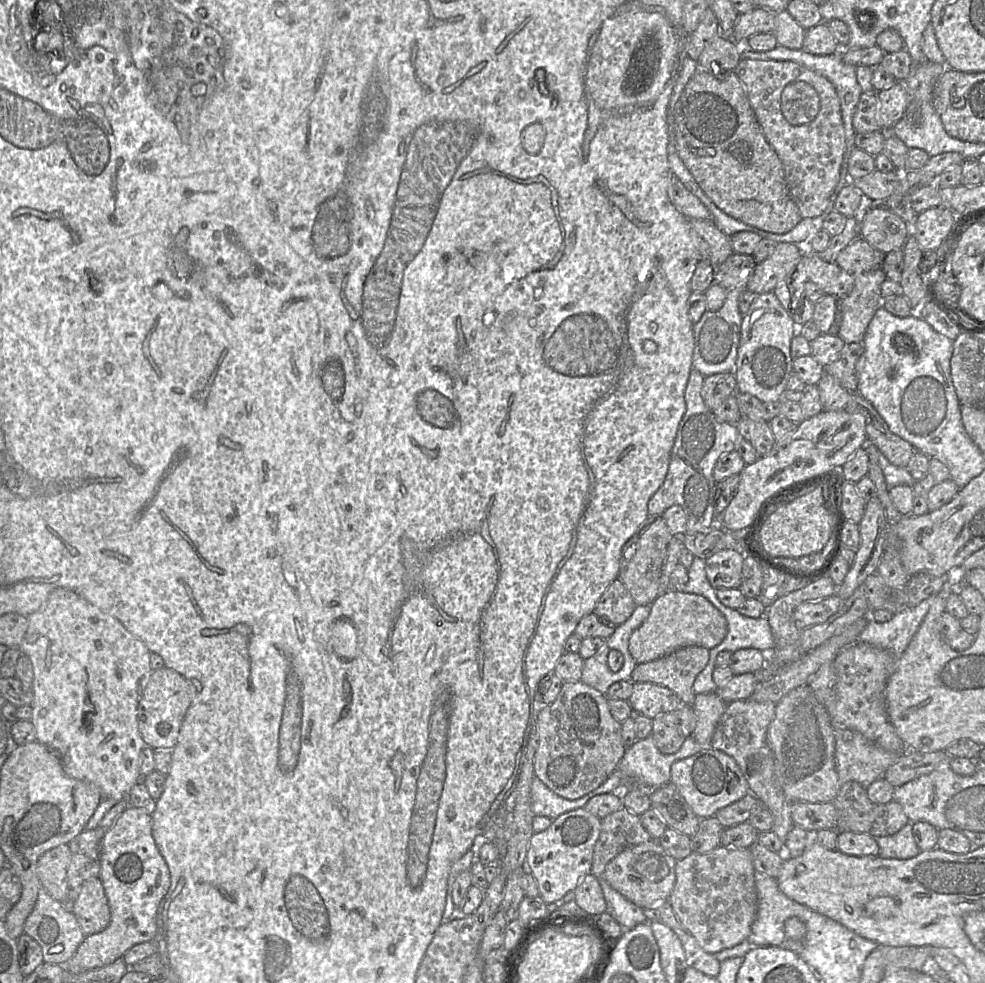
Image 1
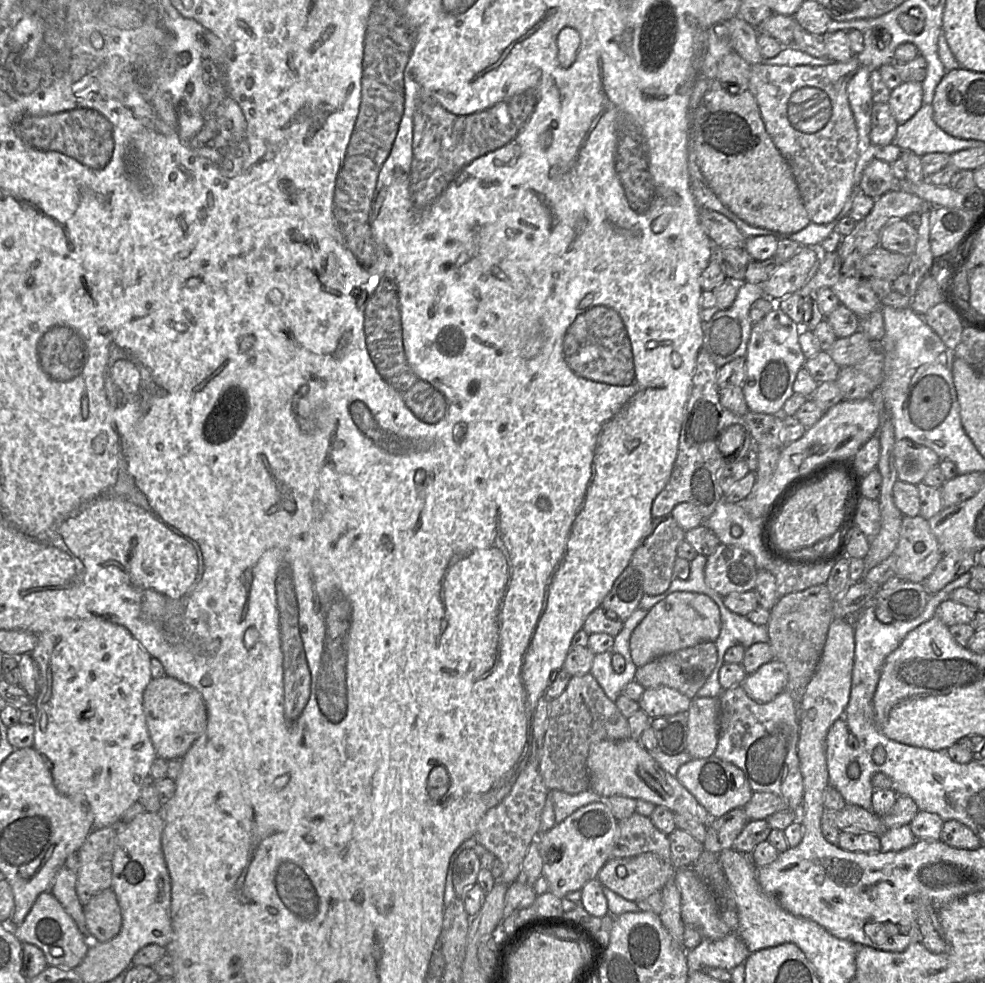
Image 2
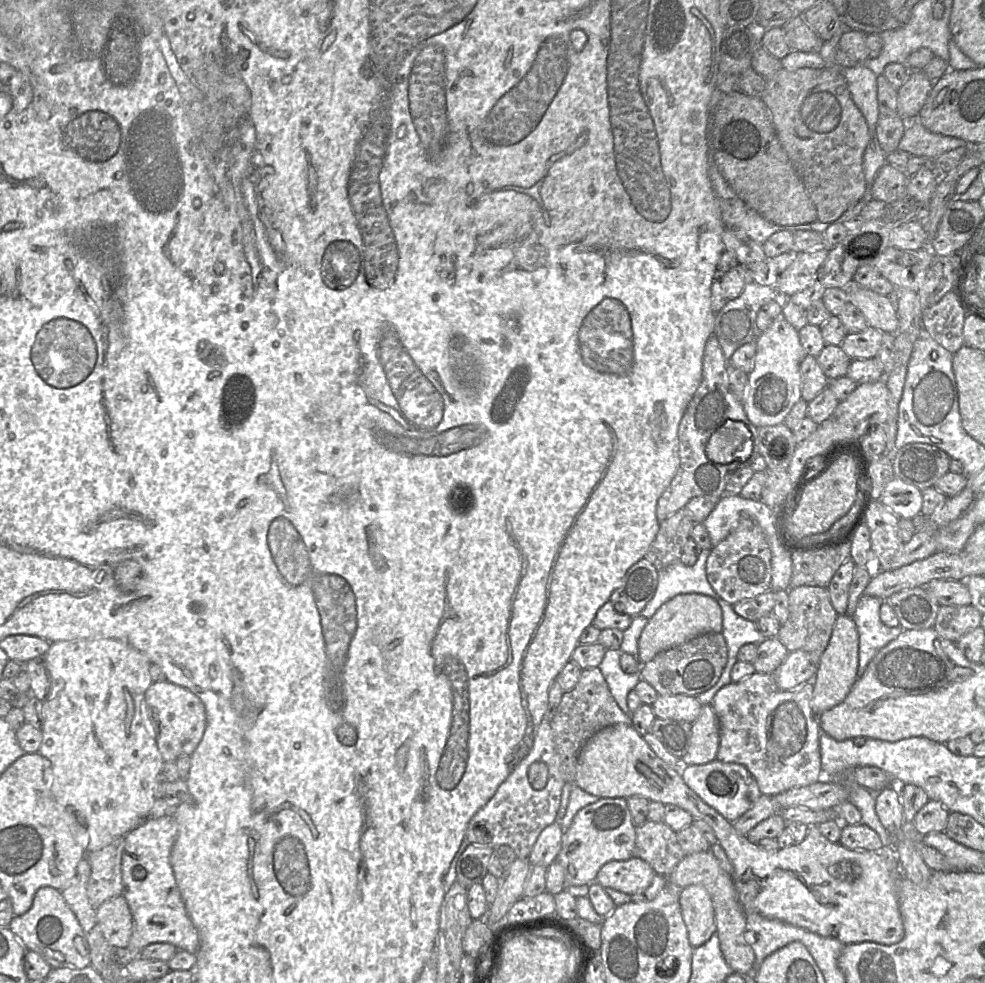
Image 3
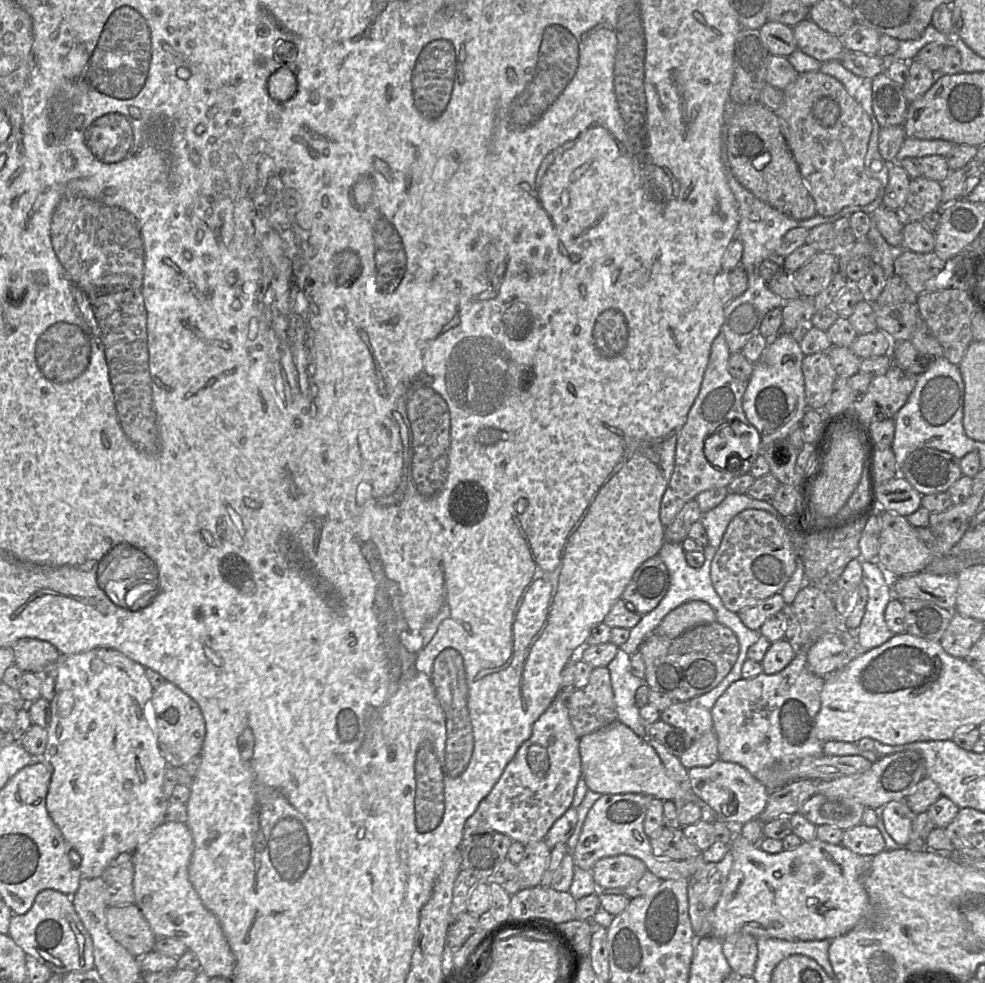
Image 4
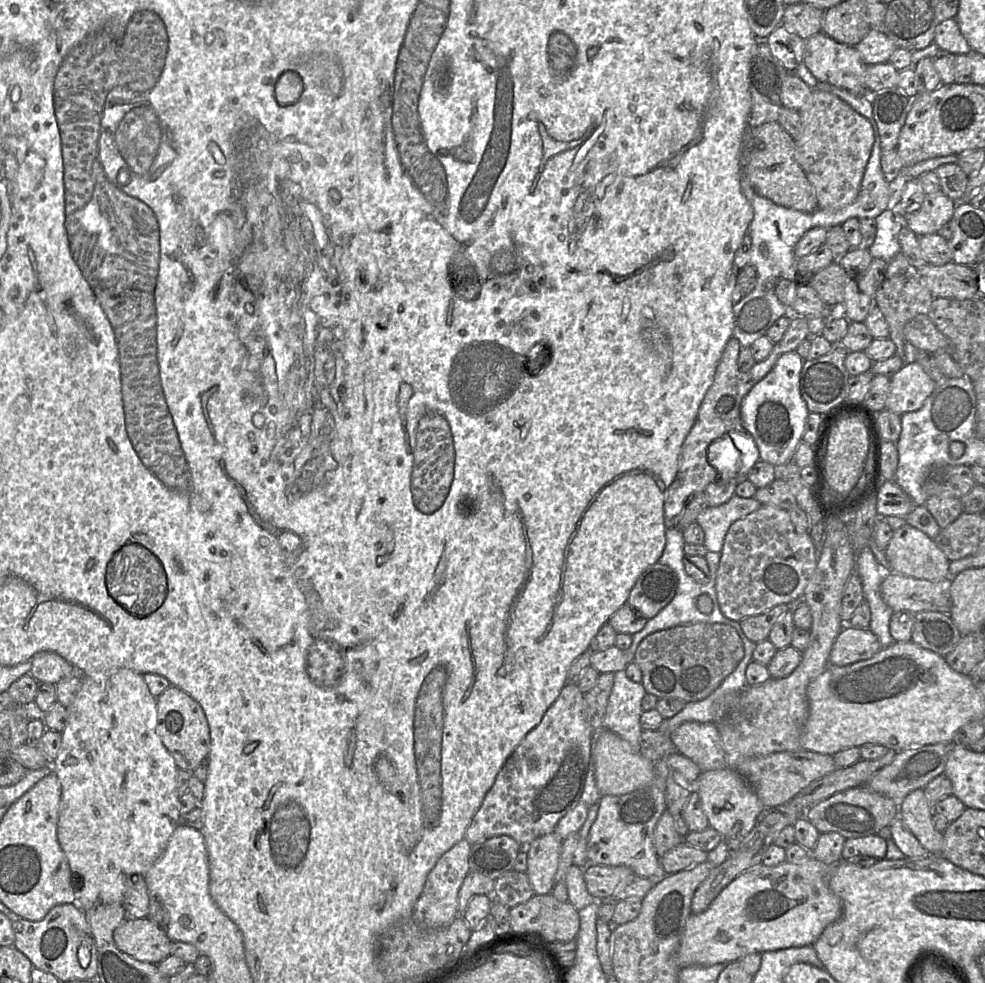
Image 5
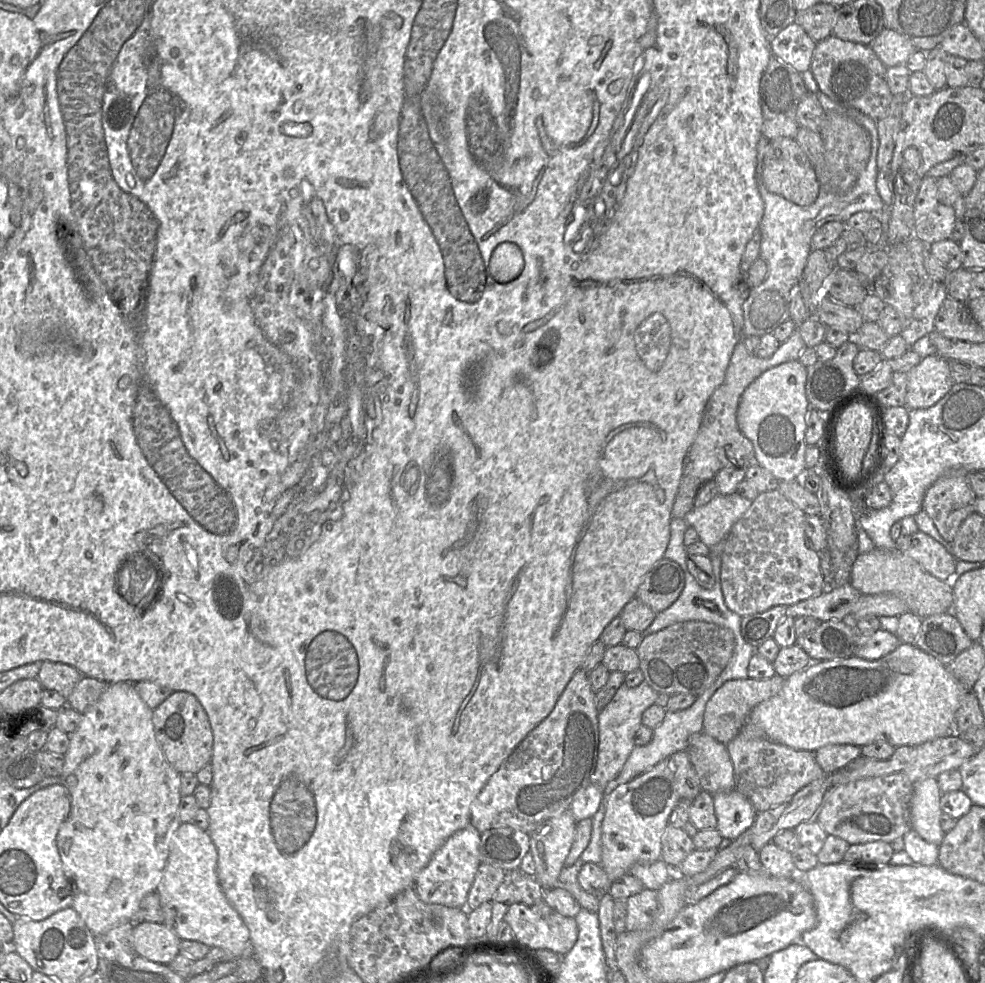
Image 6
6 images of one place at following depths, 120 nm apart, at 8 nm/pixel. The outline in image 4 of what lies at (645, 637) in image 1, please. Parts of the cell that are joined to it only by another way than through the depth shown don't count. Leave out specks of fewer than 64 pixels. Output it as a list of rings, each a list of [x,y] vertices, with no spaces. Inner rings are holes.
[[[690,601],[668,613],[654,633],[673,639],[695,627],[716,622],[714,609],[703,601]]]

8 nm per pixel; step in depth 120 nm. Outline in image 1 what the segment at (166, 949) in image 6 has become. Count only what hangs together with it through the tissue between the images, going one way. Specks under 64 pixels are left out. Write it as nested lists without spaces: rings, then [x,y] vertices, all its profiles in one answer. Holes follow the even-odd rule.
[[[100,877],[86,880],[70,910],[76,916],[86,936],[105,930],[110,924],[111,911]]]

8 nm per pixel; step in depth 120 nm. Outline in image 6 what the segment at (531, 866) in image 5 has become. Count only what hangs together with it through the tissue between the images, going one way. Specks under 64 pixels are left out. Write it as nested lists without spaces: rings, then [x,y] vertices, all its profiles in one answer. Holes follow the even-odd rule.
[[[567,809],[543,821],[530,835],[534,879],[544,892],[557,887],[559,874],[574,841],[576,825],[571,810]]]

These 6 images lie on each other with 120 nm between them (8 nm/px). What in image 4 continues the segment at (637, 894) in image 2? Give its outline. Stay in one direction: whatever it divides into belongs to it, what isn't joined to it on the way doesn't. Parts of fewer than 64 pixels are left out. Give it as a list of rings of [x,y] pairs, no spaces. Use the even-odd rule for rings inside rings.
[[[628,855],[600,859],[591,869],[598,889],[624,889],[637,882],[646,871],[641,860]]]

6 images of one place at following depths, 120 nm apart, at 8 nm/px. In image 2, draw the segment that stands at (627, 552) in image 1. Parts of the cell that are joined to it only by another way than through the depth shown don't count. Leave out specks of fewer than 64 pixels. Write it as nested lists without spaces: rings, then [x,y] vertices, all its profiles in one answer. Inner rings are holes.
[[[671,514],[653,518],[650,534],[636,548],[630,561],[630,566],[638,570],[642,576],[646,595],[662,594],[669,588],[673,579],[674,563],[678,557],[677,548],[684,541],[685,532]]]

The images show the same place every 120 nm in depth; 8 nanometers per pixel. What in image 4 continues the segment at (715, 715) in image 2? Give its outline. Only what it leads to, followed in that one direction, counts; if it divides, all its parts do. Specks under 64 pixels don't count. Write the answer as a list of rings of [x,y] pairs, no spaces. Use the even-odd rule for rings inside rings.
[[[714,730],[694,740],[690,748],[679,757],[679,760],[687,770],[694,767],[709,767],[718,761],[718,740]]]

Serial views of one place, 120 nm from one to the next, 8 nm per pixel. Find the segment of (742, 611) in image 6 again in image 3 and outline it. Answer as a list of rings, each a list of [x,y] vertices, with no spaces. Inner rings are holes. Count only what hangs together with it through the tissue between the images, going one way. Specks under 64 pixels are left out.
[[[741,516],[738,526],[711,549],[706,562],[709,584],[730,605],[770,590],[771,571],[771,550],[767,537],[749,516]]]

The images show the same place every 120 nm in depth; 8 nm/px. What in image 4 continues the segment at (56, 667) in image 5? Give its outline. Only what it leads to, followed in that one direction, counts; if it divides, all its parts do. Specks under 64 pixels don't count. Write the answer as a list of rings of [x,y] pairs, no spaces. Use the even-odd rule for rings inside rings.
[[[23,638],[11,649],[15,656],[15,665],[23,672],[38,673],[61,656],[50,642],[33,638]]]

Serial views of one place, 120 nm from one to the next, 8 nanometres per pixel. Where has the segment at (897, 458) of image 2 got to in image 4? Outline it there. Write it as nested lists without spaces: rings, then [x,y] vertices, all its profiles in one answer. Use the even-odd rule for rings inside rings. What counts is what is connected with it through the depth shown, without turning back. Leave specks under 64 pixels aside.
[[[930,447],[911,452],[900,466],[900,474],[923,496],[947,492],[963,475],[959,459]]]

